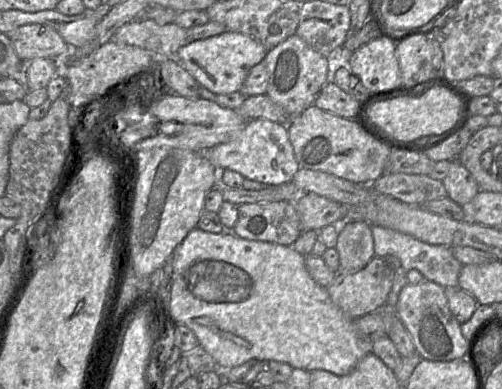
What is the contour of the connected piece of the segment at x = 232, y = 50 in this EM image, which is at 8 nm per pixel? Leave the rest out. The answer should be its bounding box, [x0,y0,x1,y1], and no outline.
[177,31,269,95]

